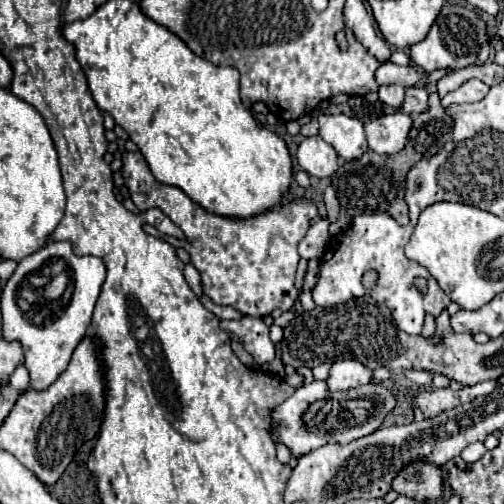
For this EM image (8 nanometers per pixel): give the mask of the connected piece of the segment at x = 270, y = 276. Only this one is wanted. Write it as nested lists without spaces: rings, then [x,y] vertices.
[[[140,152],[122,154],[122,176],[130,190],[130,198],[140,212],[160,208],[176,226],[182,228],[184,238],[174,240],[160,234],[150,224],[144,224],[144,232],[168,240],[172,246],[180,246],[190,254],[192,264],[200,272],[202,290],[218,306],[232,306],[242,316],[264,318],[272,310],[290,310],[296,302],[298,290],[294,288],[294,276],[298,266],[298,242],[306,236],[310,220],[318,216],[316,204],[288,202],[266,214],[236,220],[206,212],[202,206],[192,202],[180,188],[158,182],[144,156]]]

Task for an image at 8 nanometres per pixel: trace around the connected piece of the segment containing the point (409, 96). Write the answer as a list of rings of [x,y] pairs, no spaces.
[[[408,86],[402,108],[408,114],[414,114],[414,112],[420,114],[420,112],[424,112],[428,108],[428,94],[426,94],[426,90],[418,88],[418,86]]]

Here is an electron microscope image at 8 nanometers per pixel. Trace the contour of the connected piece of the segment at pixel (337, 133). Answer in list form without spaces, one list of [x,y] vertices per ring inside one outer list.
[[[322,114],[318,134],[332,144],[344,160],[360,158],[368,150],[362,122],[346,114]]]

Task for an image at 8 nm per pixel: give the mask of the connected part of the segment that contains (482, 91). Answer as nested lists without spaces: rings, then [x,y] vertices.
[[[472,78],[472,80],[468,80],[466,84],[462,84],[458,90],[454,90],[454,92],[450,92],[450,94],[446,94],[444,98],[442,98],[442,104],[444,106],[450,106],[450,104],[460,104],[460,102],[478,102],[478,100],[482,100],[486,94],[488,94],[488,86],[482,82],[482,80],[478,80],[478,78]]]

